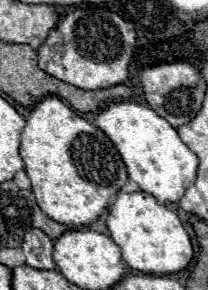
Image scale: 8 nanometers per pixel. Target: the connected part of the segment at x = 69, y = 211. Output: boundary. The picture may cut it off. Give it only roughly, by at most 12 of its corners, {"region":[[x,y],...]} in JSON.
{"region":[[58,96],[20,156],[40,210],[94,222],[128,180],[108,136]]}

